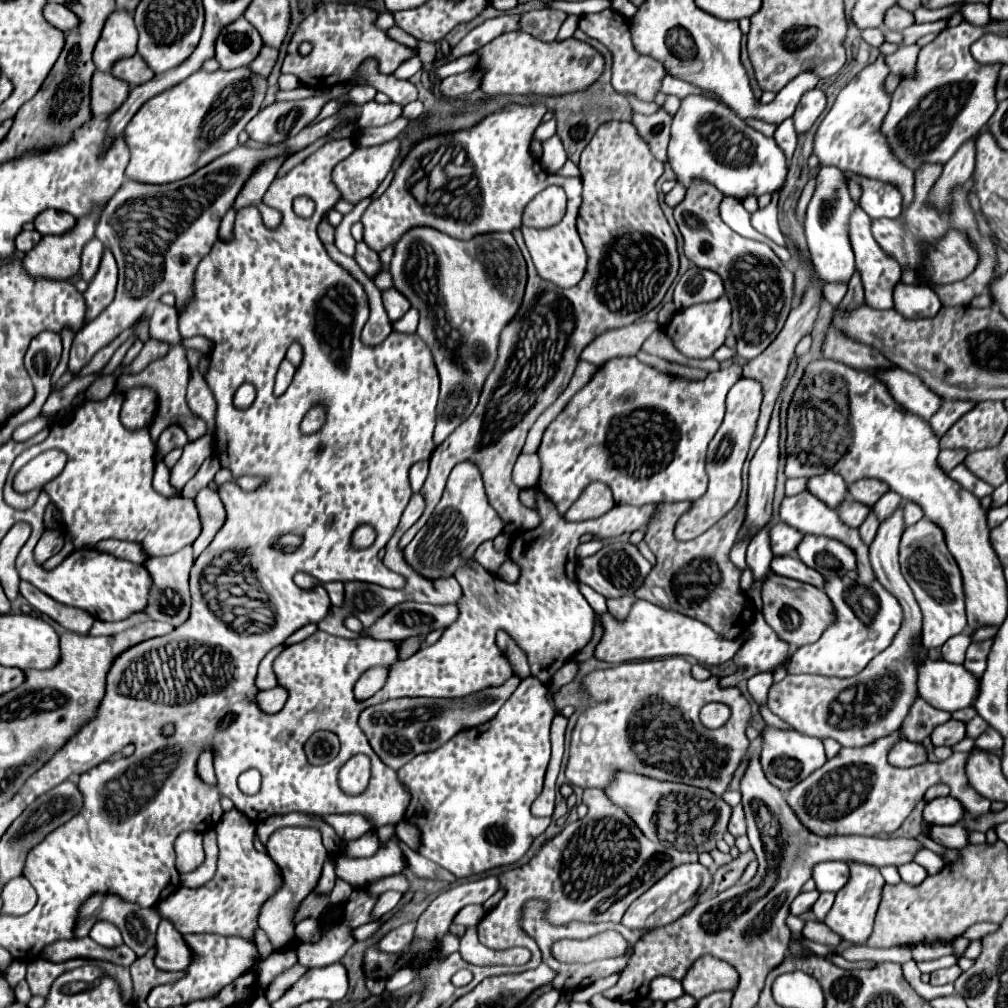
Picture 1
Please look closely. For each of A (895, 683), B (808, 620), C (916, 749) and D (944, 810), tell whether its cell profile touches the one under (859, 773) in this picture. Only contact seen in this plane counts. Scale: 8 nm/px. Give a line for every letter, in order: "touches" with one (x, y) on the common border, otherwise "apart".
A: touches (871, 743)
B: apart
C: touches (898, 766)
D: touches (959, 801)

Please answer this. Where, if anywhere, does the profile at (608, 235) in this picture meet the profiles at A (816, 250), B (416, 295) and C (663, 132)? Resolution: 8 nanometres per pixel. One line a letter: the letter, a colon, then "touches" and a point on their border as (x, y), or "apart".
A: apart
B: touches (499, 335)
C: touches (647, 143)

